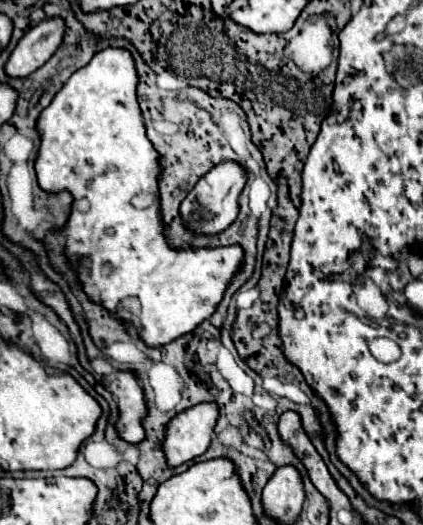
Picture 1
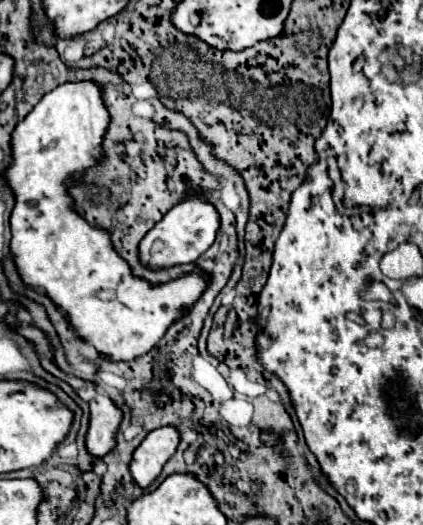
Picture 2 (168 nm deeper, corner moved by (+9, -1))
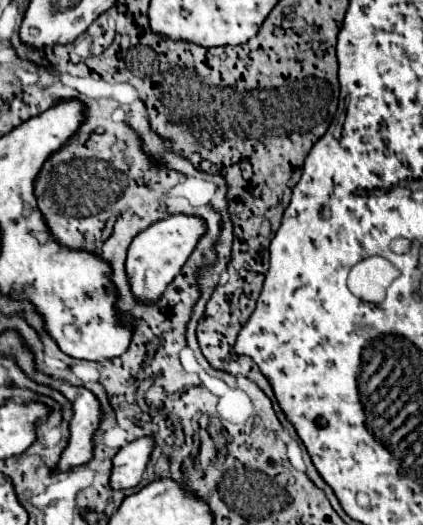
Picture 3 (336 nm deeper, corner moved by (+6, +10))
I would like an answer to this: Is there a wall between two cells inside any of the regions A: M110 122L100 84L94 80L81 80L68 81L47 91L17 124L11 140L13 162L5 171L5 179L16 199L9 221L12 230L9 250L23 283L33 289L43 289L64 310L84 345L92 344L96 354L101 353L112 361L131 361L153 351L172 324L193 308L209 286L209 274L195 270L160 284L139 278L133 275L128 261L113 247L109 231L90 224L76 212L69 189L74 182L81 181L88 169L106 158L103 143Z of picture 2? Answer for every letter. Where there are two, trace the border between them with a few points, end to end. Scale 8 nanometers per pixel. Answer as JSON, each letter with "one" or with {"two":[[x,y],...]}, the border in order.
{"A":"one"}

